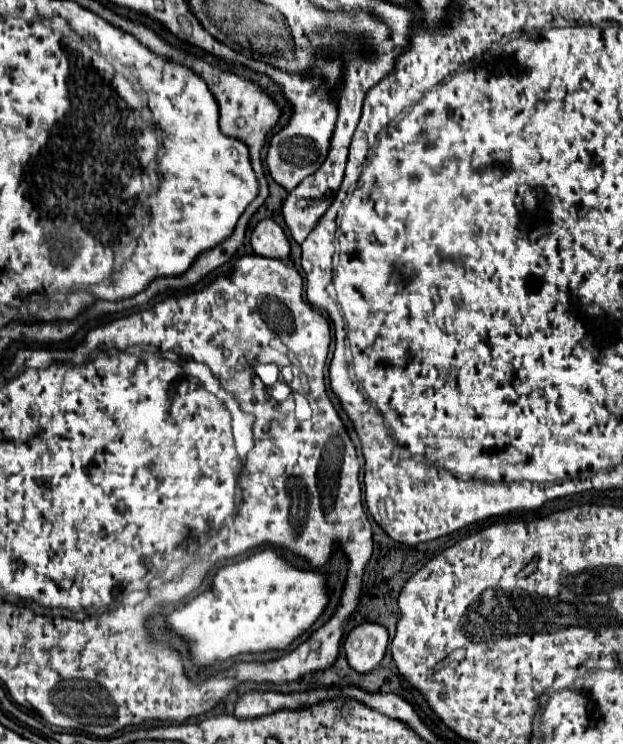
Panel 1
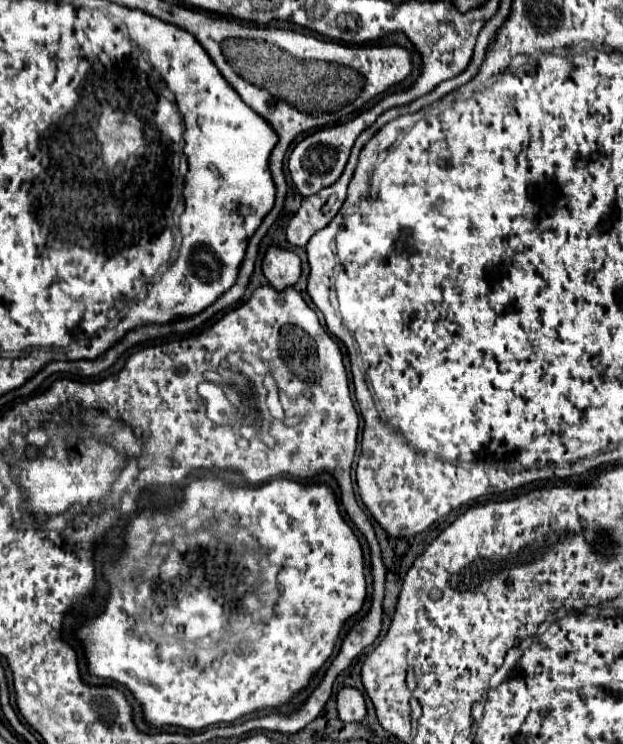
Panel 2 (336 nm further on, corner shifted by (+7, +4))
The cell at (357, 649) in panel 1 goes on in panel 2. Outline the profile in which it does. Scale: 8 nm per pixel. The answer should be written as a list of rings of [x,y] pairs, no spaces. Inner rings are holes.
[[[342,687],[338,691],[338,715],[342,721],[362,721],[366,703],[356,687]]]

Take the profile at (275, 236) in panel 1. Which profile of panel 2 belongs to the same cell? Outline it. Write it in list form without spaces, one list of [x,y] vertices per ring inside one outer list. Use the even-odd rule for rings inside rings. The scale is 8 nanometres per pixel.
[[[270,245],[262,259],[262,271],[274,289],[294,285],[300,277],[300,257],[294,251]]]

